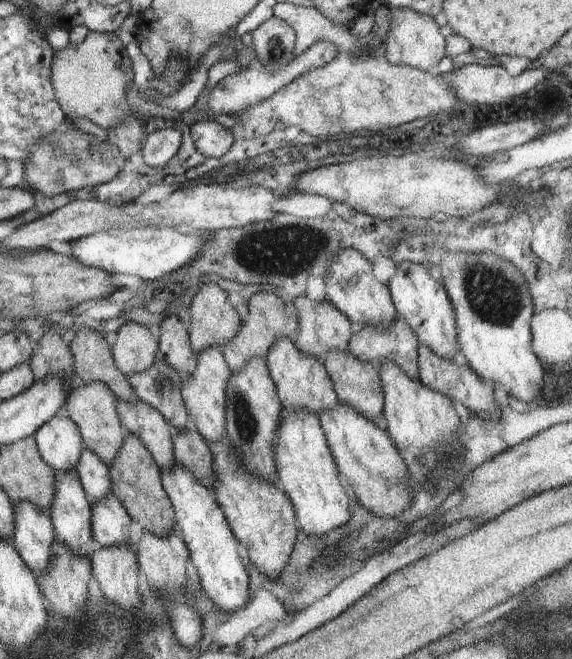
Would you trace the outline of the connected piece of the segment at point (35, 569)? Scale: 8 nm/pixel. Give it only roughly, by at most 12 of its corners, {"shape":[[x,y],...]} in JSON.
{"shape":[[13,507],[10,542],[37,578],[57,536],[46,511]]}

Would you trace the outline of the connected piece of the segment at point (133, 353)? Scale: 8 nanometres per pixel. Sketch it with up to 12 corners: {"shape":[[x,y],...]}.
{"shape":[[124,321],[112,349],[126,377],[146,372],[158,343],[146,326]]}

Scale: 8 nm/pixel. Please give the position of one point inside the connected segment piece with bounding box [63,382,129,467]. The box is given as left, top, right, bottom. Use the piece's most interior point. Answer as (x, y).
(92, 407)

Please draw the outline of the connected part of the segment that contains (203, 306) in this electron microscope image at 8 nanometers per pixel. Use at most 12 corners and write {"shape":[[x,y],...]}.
{"shape":[[214,282],[192,296],[196,355],[238,334],[238,311]]}

